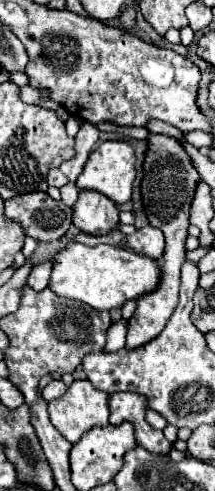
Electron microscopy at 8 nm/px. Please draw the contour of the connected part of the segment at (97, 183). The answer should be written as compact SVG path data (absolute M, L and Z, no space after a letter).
M107 140L91 152L91 156L85 164L85 170L77 180L77 188L79 190L97 190L101 194L107 194L107 198L111 198L115 204L125 204L131 200L131 188L133 188L135 174L137 174L137 170L135 170L133 146L129 146L123 140Z

